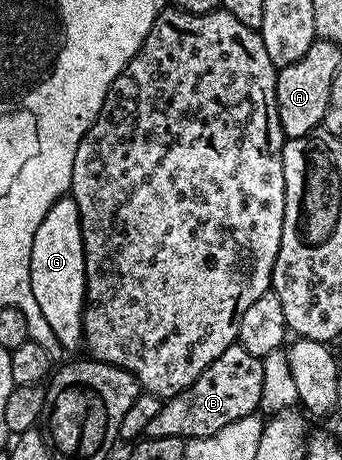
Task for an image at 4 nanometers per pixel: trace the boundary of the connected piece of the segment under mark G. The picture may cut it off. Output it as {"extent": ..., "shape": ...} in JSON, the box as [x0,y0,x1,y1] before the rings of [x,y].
{"extent":[31,197,87,350],"shape":[[[60,197],[49,207],[45,219],[41,219],[41,227],[37,227],[37,235],[33,235],[31,248],[31,290],[33,299],[37,299],[37,307],[41,307],[41,315],[53,327],[53,335],[61,342],[64,350],[80,348],[83,339],[83,303],[87,300],[87,276],[85,275],[85,255],[83,254],[83,232],[79,226],[79,208],[74,197]]]}

